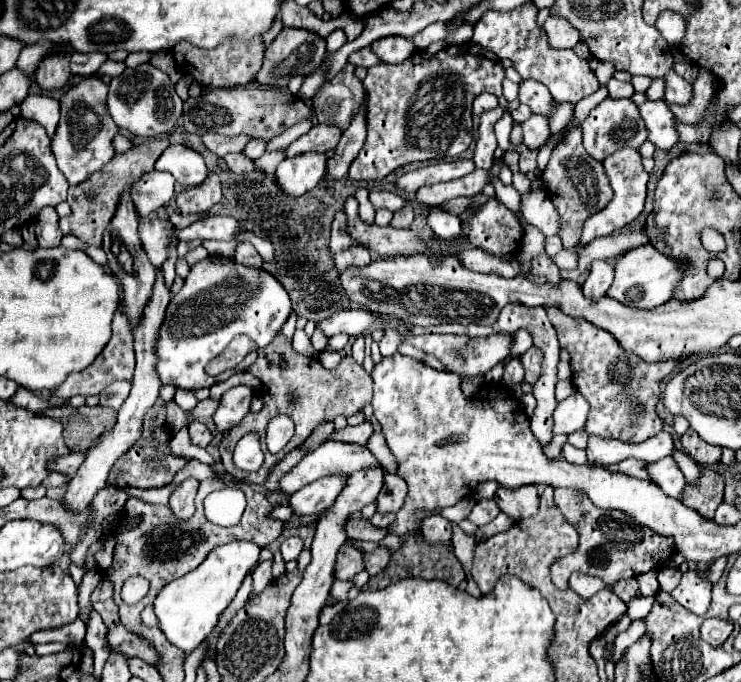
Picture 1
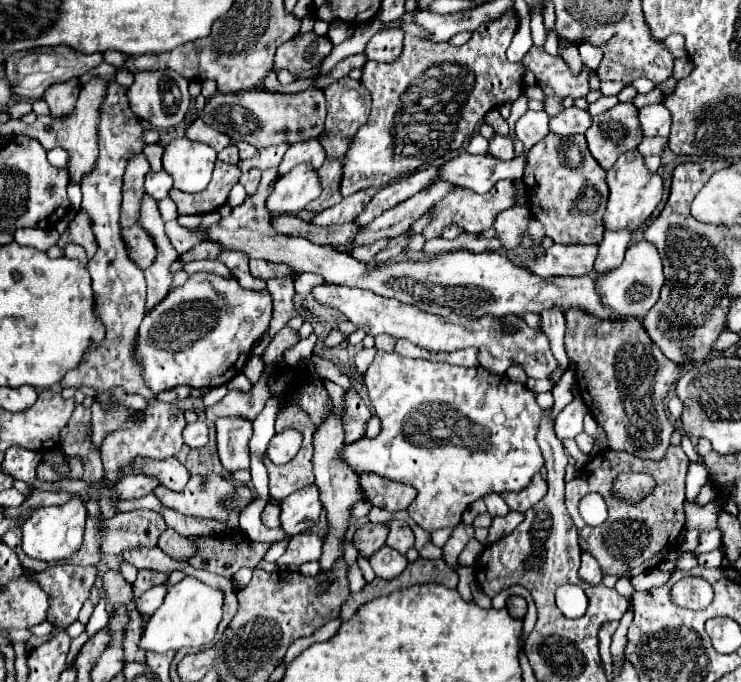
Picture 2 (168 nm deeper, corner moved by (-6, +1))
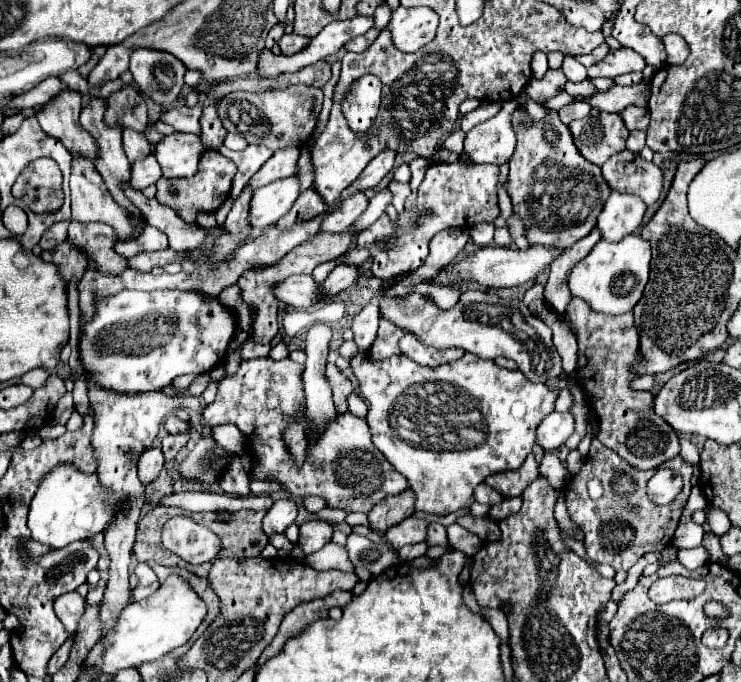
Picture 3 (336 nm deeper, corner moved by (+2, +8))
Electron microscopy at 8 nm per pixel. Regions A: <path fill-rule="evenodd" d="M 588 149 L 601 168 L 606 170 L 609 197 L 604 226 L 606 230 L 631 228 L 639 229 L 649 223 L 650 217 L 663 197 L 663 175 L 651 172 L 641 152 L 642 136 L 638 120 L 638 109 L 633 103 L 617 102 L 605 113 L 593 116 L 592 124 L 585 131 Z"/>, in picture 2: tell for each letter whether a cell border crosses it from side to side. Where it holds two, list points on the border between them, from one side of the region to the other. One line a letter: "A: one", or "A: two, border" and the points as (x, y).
A: two, border (639, 149), (623, 152), (606, 170)

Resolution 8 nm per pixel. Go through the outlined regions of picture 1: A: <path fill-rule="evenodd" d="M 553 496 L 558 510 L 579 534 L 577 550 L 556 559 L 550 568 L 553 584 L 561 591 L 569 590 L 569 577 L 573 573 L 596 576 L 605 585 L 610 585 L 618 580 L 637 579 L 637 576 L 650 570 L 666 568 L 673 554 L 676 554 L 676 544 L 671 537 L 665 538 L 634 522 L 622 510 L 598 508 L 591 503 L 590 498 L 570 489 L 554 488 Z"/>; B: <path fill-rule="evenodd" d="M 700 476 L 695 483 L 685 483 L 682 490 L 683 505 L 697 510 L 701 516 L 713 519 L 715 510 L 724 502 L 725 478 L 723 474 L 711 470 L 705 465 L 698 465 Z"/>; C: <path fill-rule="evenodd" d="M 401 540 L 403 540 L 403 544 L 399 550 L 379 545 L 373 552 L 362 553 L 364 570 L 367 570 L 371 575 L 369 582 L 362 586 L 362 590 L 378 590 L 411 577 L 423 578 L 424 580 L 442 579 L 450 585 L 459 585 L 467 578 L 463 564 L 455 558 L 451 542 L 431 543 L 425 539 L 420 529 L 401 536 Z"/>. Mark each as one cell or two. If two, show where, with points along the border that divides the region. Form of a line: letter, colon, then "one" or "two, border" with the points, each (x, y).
A: one
B: one
C: two, border (388, 546), (388, 562), (382, 569), (371, 576)

